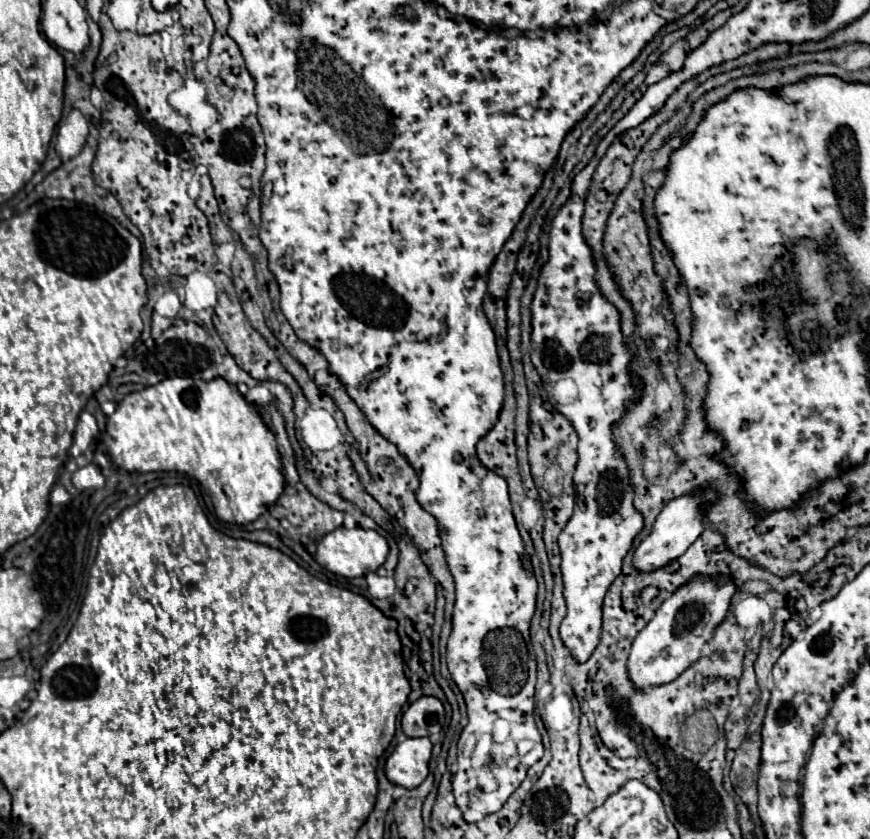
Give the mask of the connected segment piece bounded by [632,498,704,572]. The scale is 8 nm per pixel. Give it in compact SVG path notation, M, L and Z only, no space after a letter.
M674 498L664 506L664 510L658 514L650 534L640 542L640 546L634 550L632 564L638 572L654 572L668 562L680 558L688 546L702 534L704 522L700 522L700 510L696 510L696 498Z

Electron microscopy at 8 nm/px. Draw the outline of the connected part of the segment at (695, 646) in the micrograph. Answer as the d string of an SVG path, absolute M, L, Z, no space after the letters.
M724 576L710 580L692 578L688 584L680 586L656 610L656 616L648 622L648 628L640 630L632 642L626 670L634 690L642 692L652 686L668 684L676 680L690 664L694 664L700 658L704 644L712 638L714 628L726 618L734 592L734 582L724 582Z

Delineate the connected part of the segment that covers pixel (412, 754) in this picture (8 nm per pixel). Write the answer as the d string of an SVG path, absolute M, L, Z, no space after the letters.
M406 738L388 756L384 772L392 784L416 788L428 776L428 760L432 742L428 738Z

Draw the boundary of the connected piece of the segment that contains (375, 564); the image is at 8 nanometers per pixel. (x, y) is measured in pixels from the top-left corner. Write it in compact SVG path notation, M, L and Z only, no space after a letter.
M336 528L328 532L324 538L318 540L316 544L316 562L326 568L332 574L344 576L344 578L356 578L356 576L366 576L368 572L376 572L388 556L388 542L374 530L364 530L364 528Z

